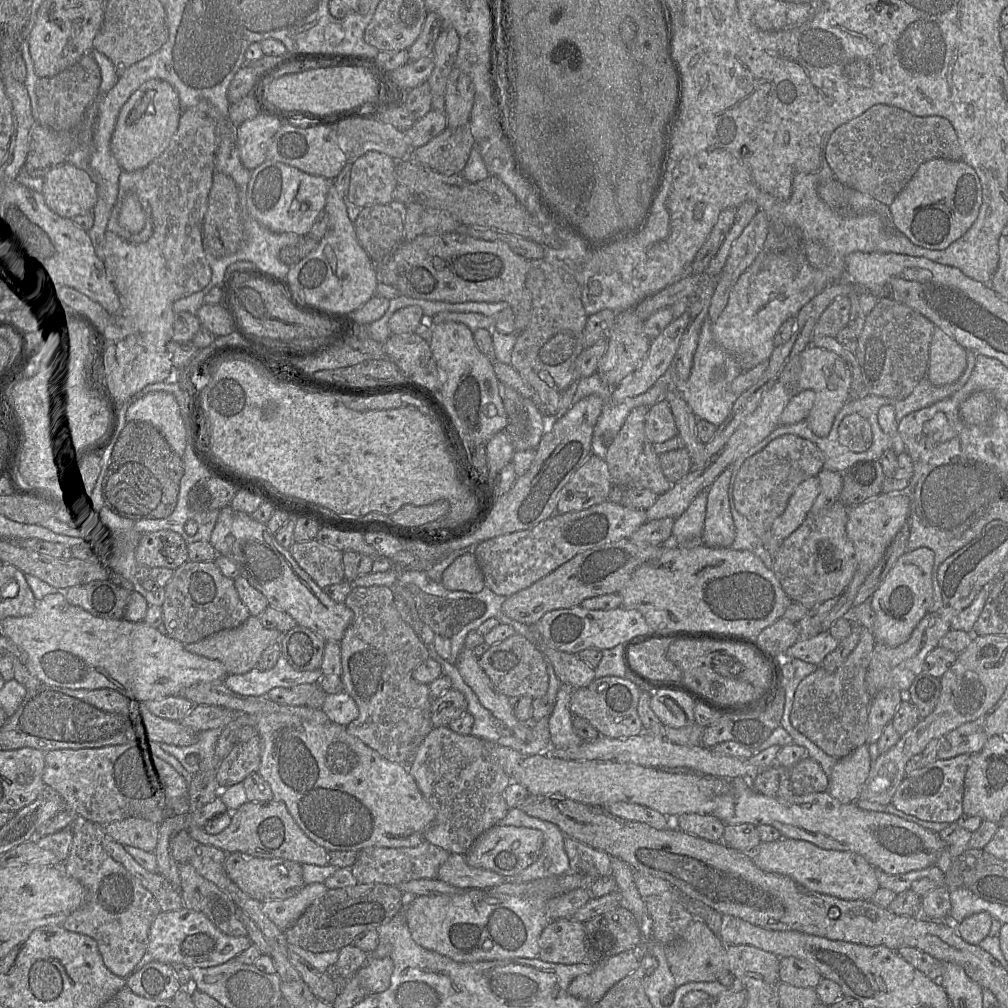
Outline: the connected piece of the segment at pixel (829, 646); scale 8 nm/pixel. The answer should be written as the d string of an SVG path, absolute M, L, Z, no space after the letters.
M822 631L809 639L798 639L786 650L784 657L801 660L818 667L837 645L838 641L828 631Z

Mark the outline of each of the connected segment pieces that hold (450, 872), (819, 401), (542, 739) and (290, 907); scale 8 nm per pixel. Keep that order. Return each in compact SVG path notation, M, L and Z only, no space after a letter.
M450 853L440 866L437 879L462 889L490 889L509 880L486 868L469 866L465 855L456 853Z
M807 346L798 356L801 374L796 383L796 389L812 390L816 394L814 405L805 421L816 436L827 437L832 430L837 412L850 398L851 372L842 358L826 349Z
M550 715L544 716L537 722L532 722L533 740L524 742L513 736L512 734L503 735L496 742L505 747L512 748L523 756L532 756L538 753L544 753L551 746L550 731L549 731Z
M324 883L308 884L288 899L261 903L261 909L280 930L286 931L326 891L328 889Z

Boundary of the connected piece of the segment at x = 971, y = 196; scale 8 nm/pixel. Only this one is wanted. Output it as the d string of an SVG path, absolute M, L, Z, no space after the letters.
M934 158L922 163L889 205L894 226L913 244L943 250L962 237L976 221L982 204L980 179L963 160Z

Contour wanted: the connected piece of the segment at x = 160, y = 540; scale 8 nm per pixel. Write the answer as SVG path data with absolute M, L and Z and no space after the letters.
M171 530L146 533L136 547L135 558L141 566L176 570L189 561L187 543Z

